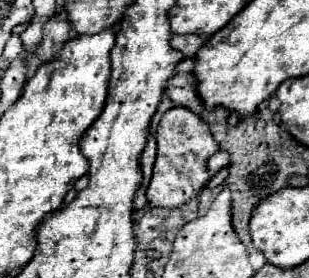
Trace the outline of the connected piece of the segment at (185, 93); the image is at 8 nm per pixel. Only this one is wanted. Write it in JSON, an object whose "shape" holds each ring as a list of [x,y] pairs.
{"shape":[[[177,72],[169,78],[169,82],[165,84],[165,94],[169,96],[169,100],[173,104],[181,104],[191,108],[195,114],[199,114],[205,122],[221,122],[225,120],[229,114],[223,108],[215,108],[215,110],[207,110],[201,102],[201,98],[197,98],[197,90],[193,84],[193,76],[187,72]]]}

